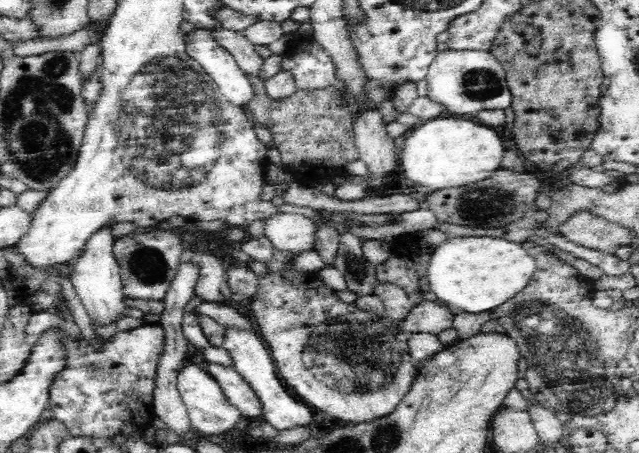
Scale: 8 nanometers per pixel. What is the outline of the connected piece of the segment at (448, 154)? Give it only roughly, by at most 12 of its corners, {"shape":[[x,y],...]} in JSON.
{"shape":[[462,118],[408,134],[408,180],[438,191],[492,176],[504,140]]}

